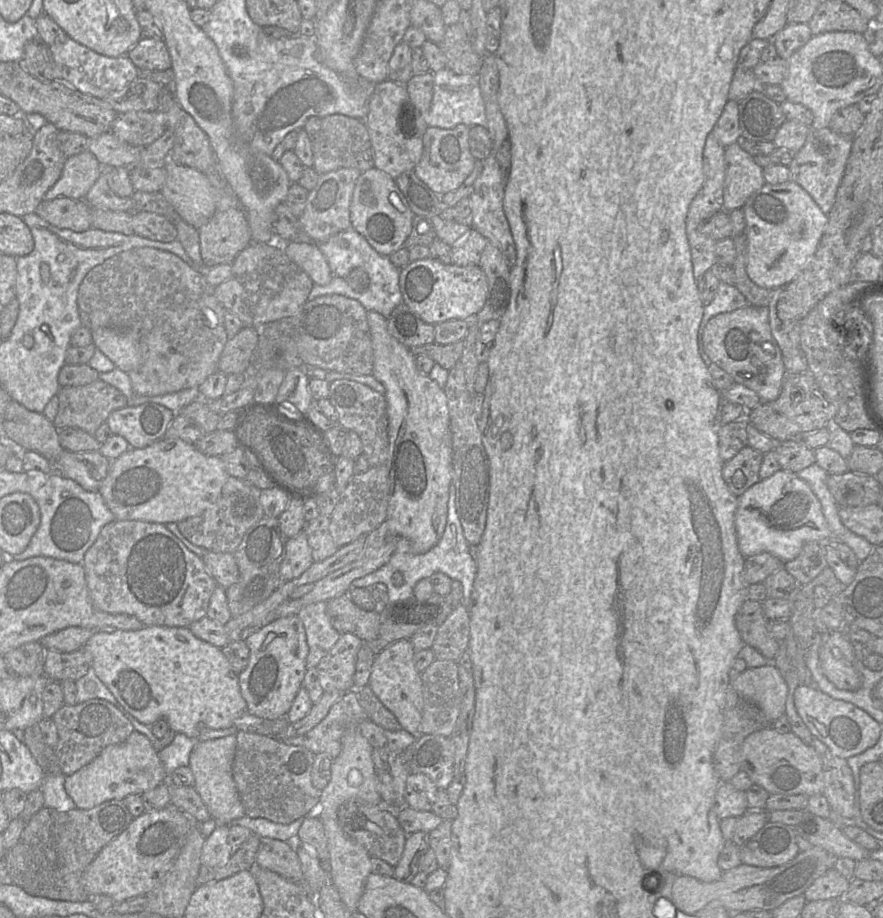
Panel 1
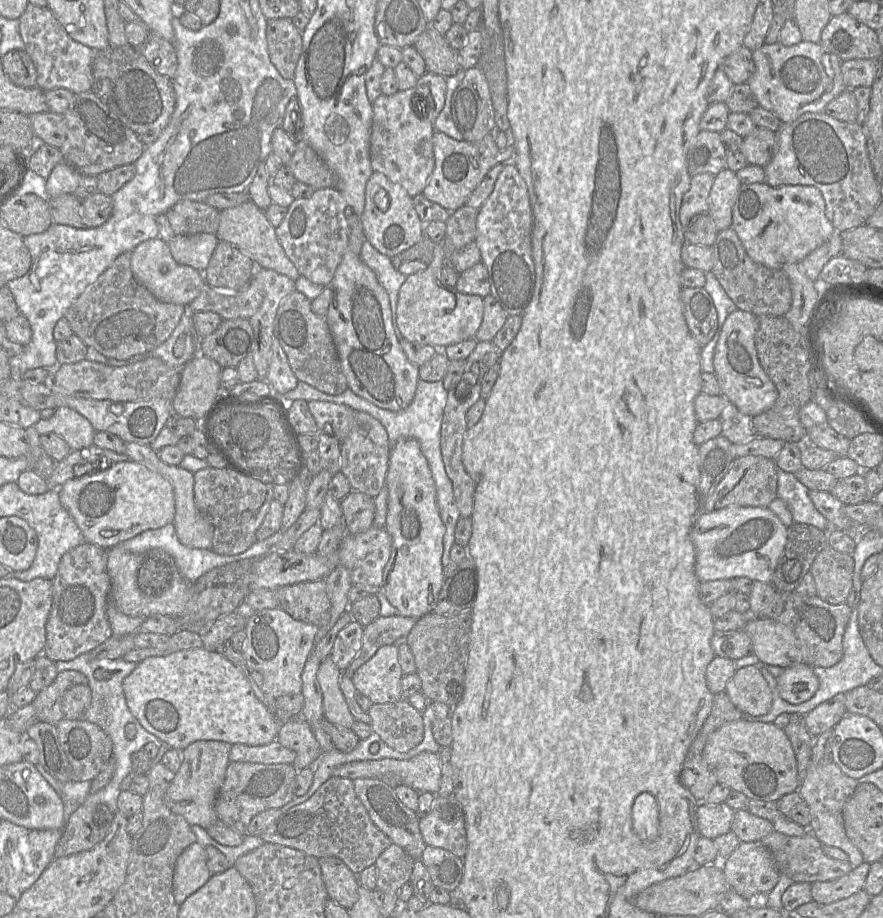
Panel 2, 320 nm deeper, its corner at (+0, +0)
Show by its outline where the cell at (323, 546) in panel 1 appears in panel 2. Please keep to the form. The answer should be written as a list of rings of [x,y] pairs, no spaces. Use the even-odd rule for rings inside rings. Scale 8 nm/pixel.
[[[352,490],[340,501],[347,533],[359,534],[373,526],[375,516],[374,498]]]

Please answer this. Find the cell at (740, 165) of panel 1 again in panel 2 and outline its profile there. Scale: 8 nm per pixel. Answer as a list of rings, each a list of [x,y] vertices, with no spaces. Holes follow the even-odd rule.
[[[727,167],[714,177],[708,197],[708,213],[720,232],[732,225],[732,209],[742,183]]]

